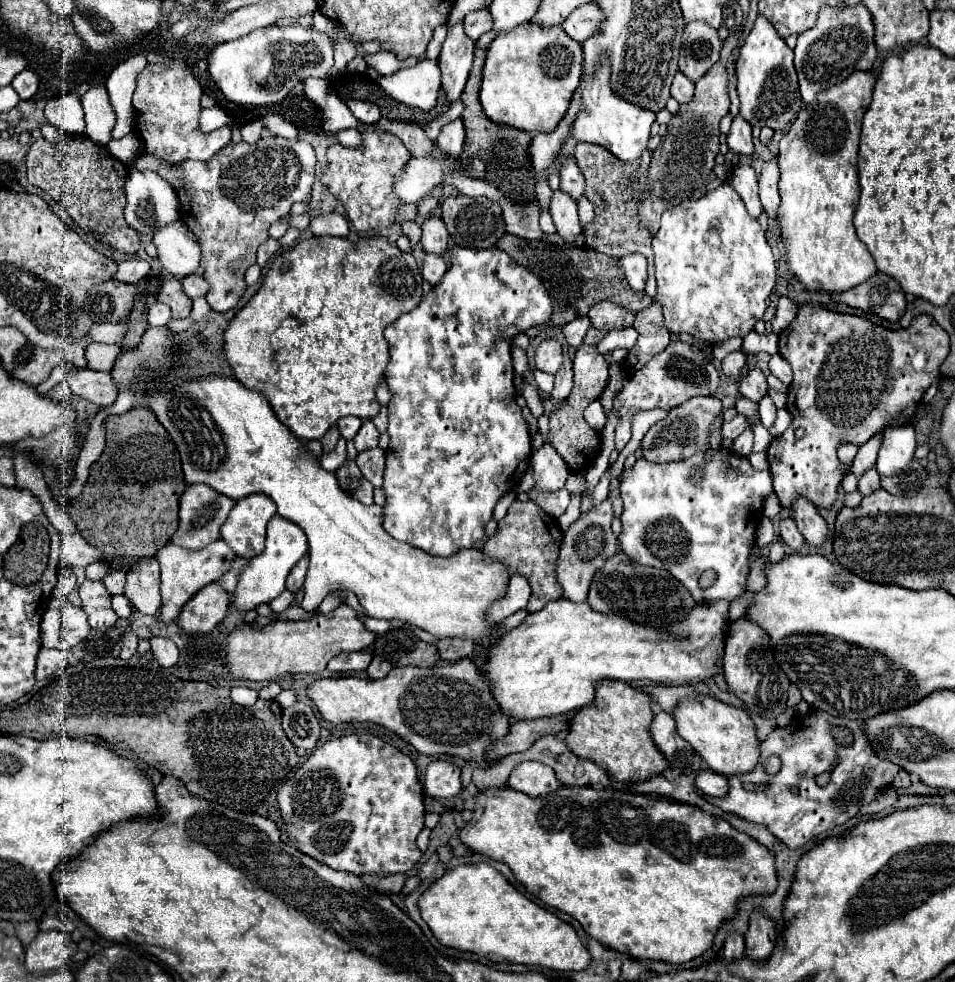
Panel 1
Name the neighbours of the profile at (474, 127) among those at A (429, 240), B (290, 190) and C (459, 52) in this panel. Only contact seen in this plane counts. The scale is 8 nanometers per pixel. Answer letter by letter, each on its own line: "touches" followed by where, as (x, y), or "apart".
A: apart
B: apart
C: touches (469, 73)

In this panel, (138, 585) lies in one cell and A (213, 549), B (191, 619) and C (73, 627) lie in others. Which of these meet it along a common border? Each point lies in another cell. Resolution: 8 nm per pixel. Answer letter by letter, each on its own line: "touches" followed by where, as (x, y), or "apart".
A: touches (159, 585)
B: apart
C: apart

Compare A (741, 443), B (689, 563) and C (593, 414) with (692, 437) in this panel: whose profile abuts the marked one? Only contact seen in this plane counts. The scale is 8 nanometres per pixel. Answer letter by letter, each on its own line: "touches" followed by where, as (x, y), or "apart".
A: apart
B: touches (674, 460)
C: apart

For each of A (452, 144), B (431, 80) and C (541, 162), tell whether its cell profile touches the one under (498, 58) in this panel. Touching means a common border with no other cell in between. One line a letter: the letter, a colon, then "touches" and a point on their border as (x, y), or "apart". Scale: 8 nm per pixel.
A: apart
B: apart
C: touches (562, 116)

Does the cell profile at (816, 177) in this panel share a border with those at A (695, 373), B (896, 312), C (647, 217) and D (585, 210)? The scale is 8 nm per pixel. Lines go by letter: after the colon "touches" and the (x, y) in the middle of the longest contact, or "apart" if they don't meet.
A: apart
B: touches (854, 287)
C: apart
D: apart

